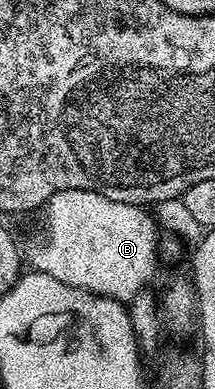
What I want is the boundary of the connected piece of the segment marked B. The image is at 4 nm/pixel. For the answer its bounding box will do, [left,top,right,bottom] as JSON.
[25,189,161,305]

